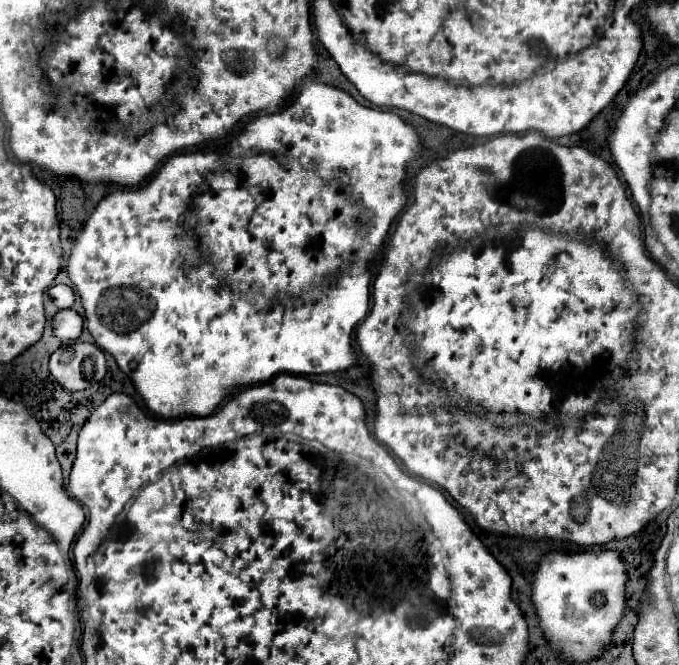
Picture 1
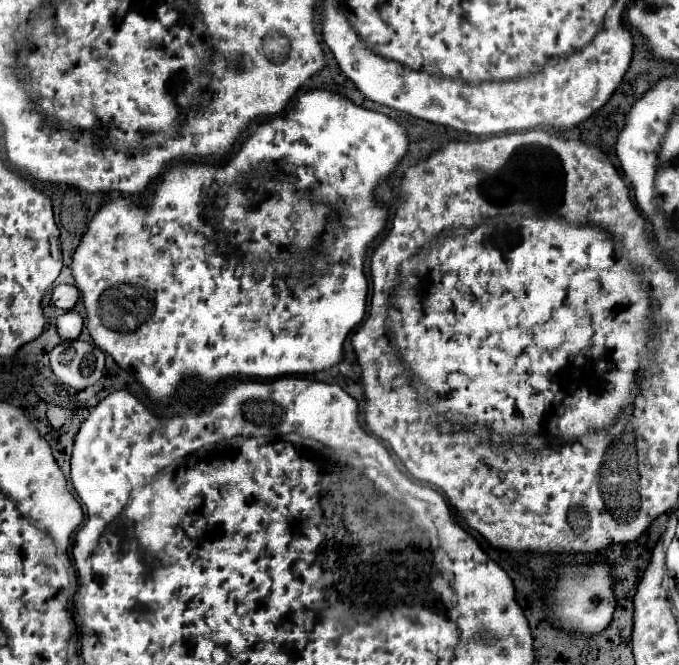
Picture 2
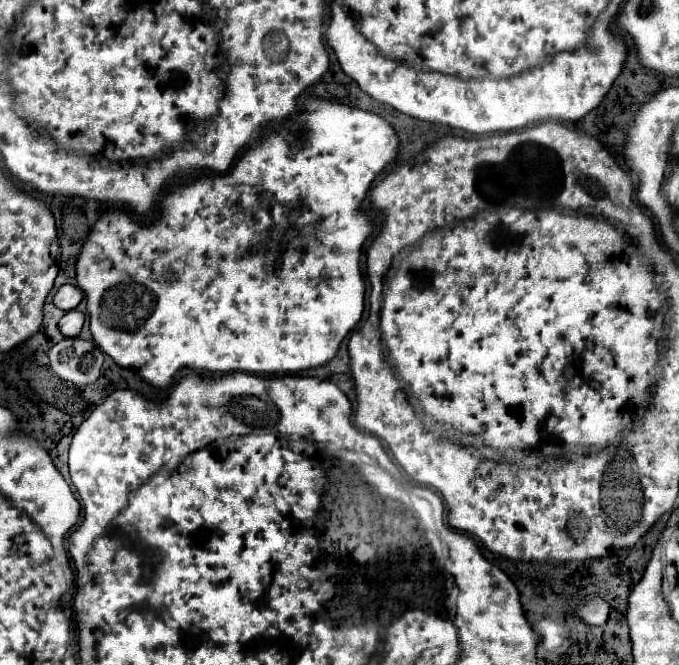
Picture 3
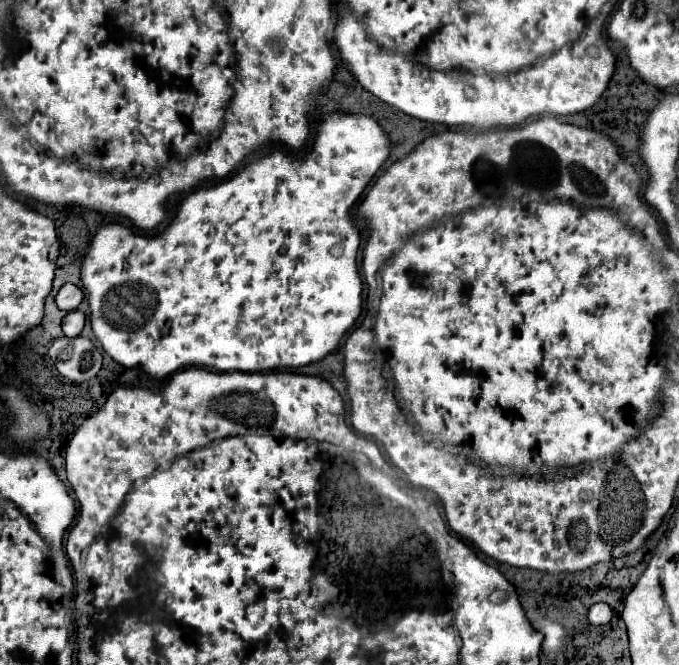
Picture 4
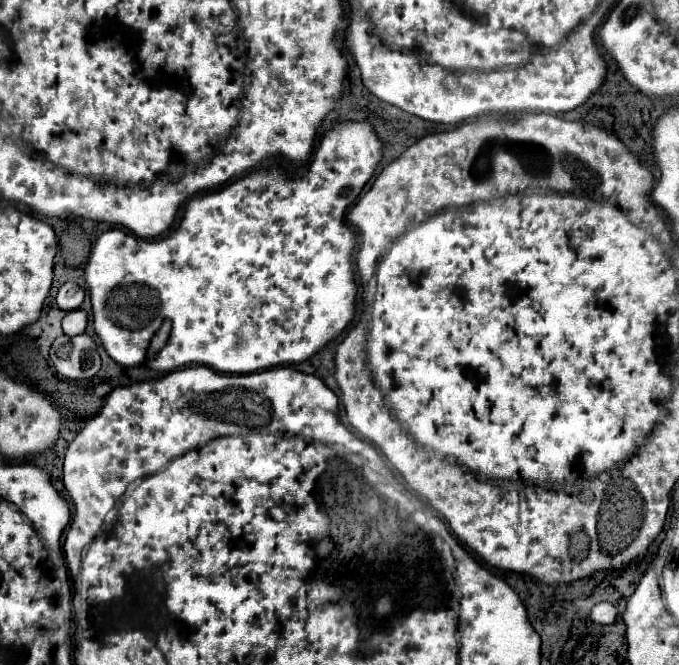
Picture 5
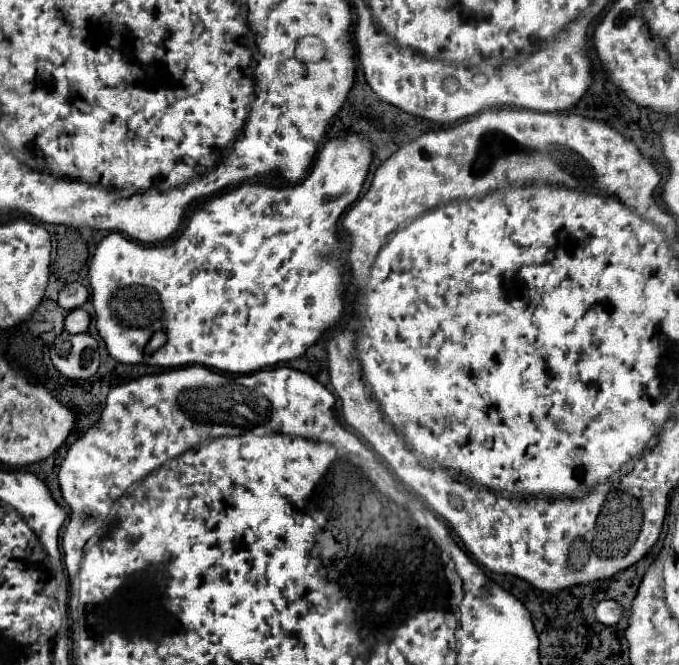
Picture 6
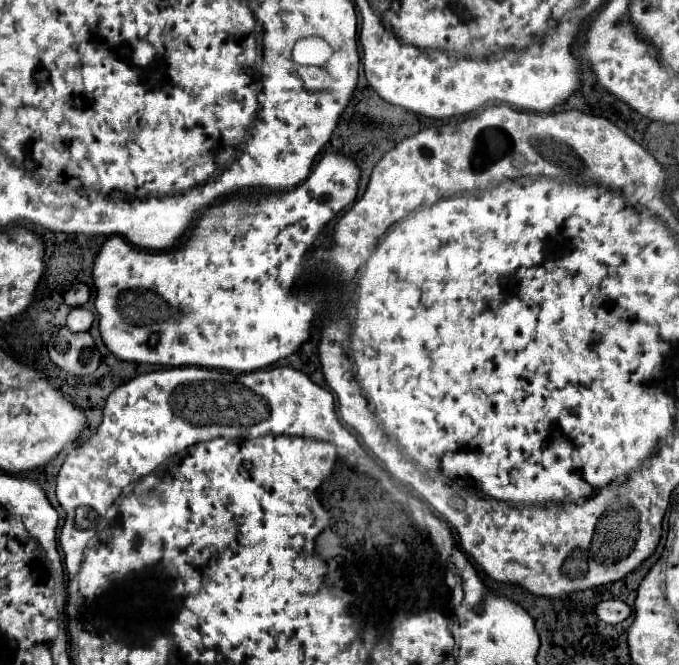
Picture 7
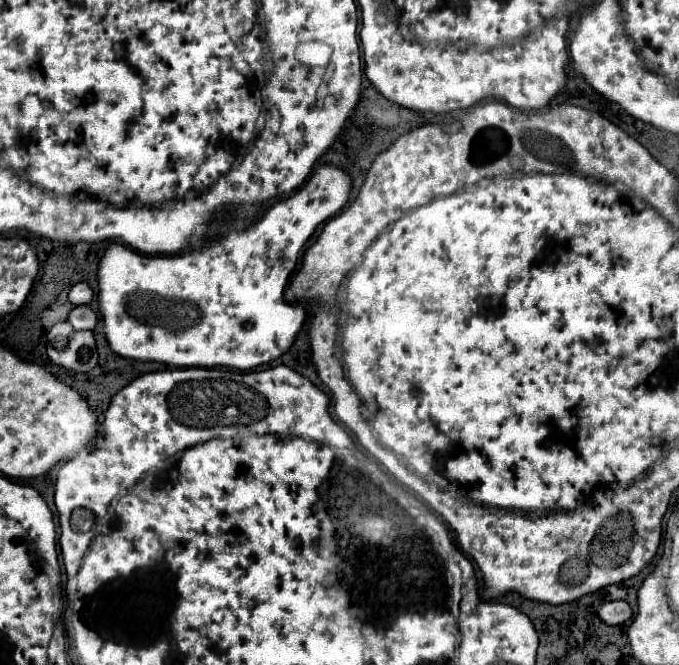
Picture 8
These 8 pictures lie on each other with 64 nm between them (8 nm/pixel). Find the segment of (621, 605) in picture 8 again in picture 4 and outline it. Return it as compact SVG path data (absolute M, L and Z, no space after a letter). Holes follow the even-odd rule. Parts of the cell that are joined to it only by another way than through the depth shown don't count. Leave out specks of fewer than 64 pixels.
M594 604L588 608L590 624L608 624L612 618L612 610L608 604Z

